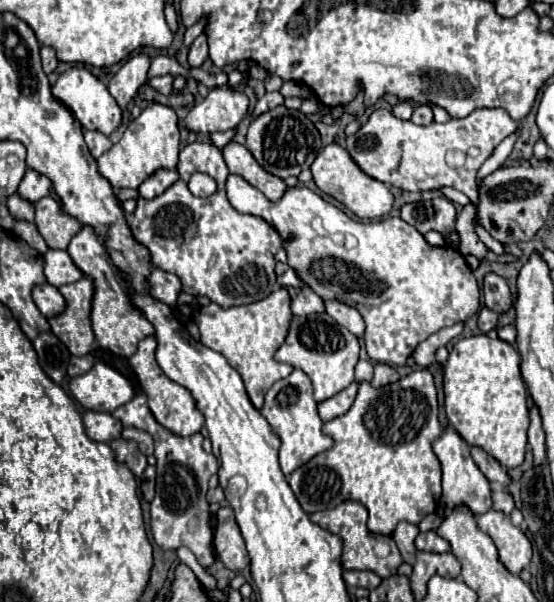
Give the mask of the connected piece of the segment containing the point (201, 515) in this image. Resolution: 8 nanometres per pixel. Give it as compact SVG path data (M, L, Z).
M143 393L135 395L133 401L129 401L129 405L121 405L121 409L115 409L111 413L115 419L119 419L123 423L123 427L137 427L141 431L147 431L153 441L155 441L155 457L157 457L157 493L155 499L151 501L151 533L153 539L159 547L163 549L177 549L177 547L187 547L195 553L197 561L203 567L211 567L215 563L215 553L213 553L213 531L209 527L209 503L205 499L207 495L207 481L211 475L217 473L217 459L213 453L205 453L201 443L203 443L203 435L195 433L191 437L177 437L171 431L167 431L165 427L161 427L153 413L147 407L147 397Z

